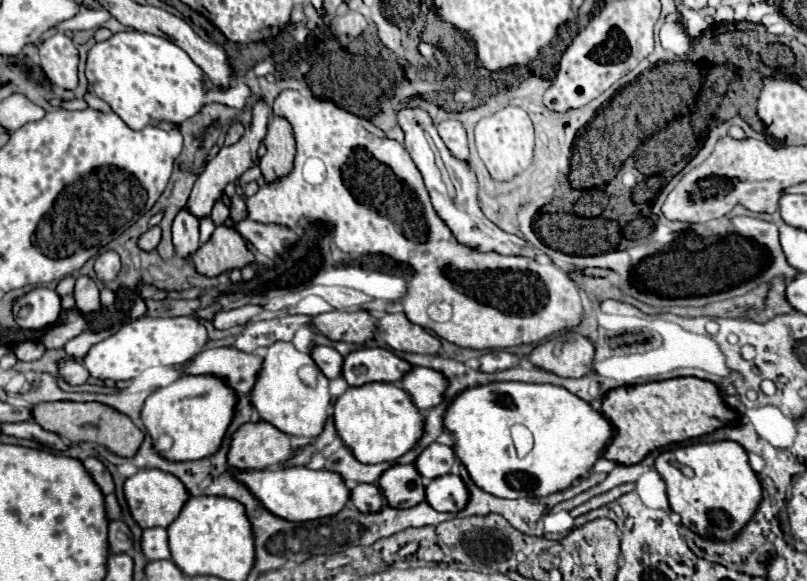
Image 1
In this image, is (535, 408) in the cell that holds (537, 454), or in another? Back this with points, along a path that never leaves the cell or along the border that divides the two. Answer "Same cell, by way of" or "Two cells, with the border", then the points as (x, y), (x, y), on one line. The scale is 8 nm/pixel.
Same cell, by way of (542, 430)

